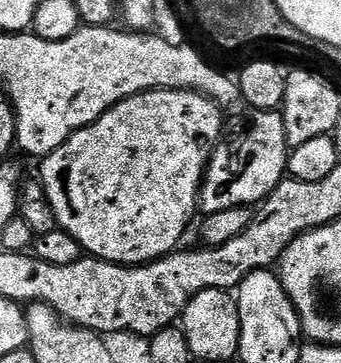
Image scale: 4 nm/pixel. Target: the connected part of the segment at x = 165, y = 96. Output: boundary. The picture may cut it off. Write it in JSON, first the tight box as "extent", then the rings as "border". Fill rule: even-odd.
{"extent":[40,90,224,266],"border":[[[146,90],[143,94],[137,94],[116,103],[111,110],[101,114],[95,122],[88,124],[83,130],[78,130],[64,145],[56,148],[56,152],[41,159],[40,181],[46,190],[57,225],[67,230],[82,245],[87,255],[101,258],[103,262],[117,262],[119,266],[140,266],[156,258],[166,257],[179,245],[177,242],[181,240],[182,233],[190,226],[190,217],[193,216],[194,210],[196,214],[199,209],[200,191],[206,168],[210,164],[210,155],[214,153],[214,147],[218,145],[224,129],[222,114],[224,114],[223,107],[217,106],[212,99],[197,94],[194,90]]]}

